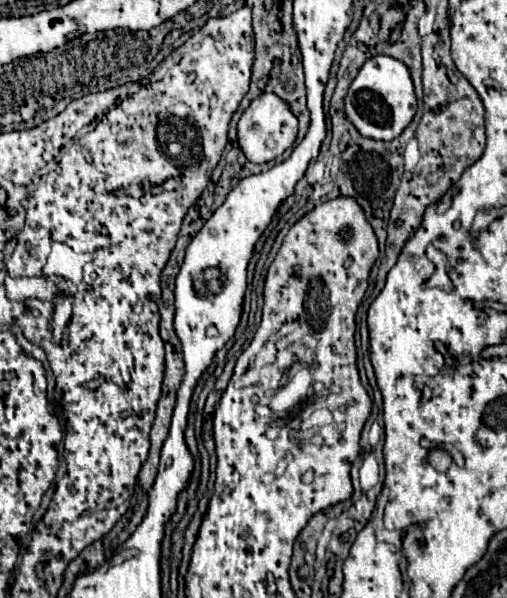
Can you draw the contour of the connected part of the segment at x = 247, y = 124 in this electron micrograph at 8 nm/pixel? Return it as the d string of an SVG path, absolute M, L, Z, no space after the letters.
M260 94L258 98L254 98L238 122L240 148L246 154L246 158L254 164L264 164L278 158L284 150L288 150L294 144L296 134L298 134L298 120L290 112L290 108L284 106L280 98L276 98L276 94Z

